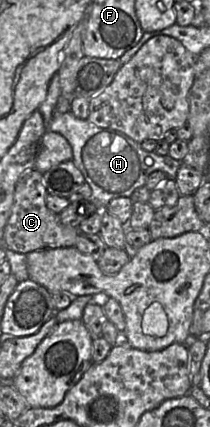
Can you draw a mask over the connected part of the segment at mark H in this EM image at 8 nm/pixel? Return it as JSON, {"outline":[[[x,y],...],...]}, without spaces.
{"outline":[[[57,72],[51,78],[46,99],[38,110],[44,118],[47,130],[60,133],[70,143],[73,152],[72,161],[83,174],[85,182],[92,190],[91,197],[100,207],[106,208],[114,198],[130,197],[134,190],[146,184],[148,176],[154,171],[162,171],[168,179],[175,179],[182,163],[168,154],[161,156],[154,151],[146,151],[140,143],[125,133],[99,127],[89,119],[77,118],[71,111],[54,115],[54,108],[60,95],[60,76]]]}

